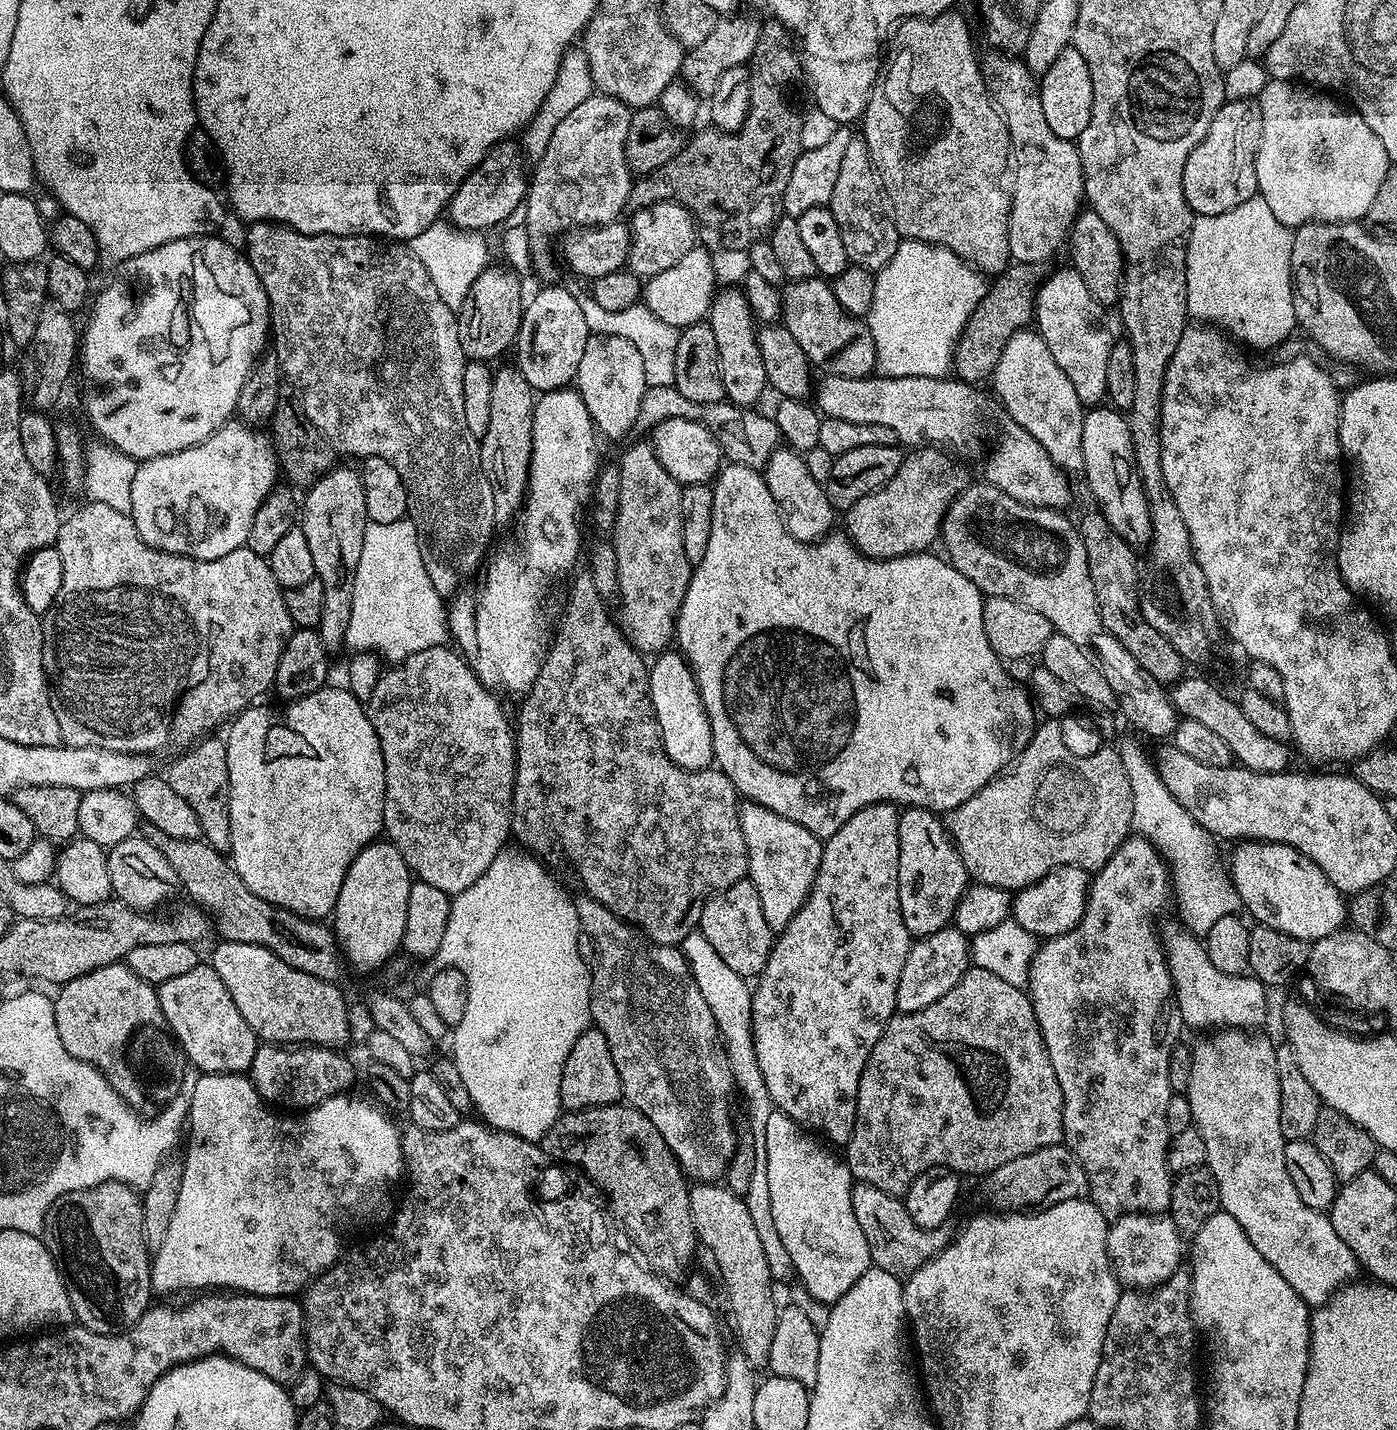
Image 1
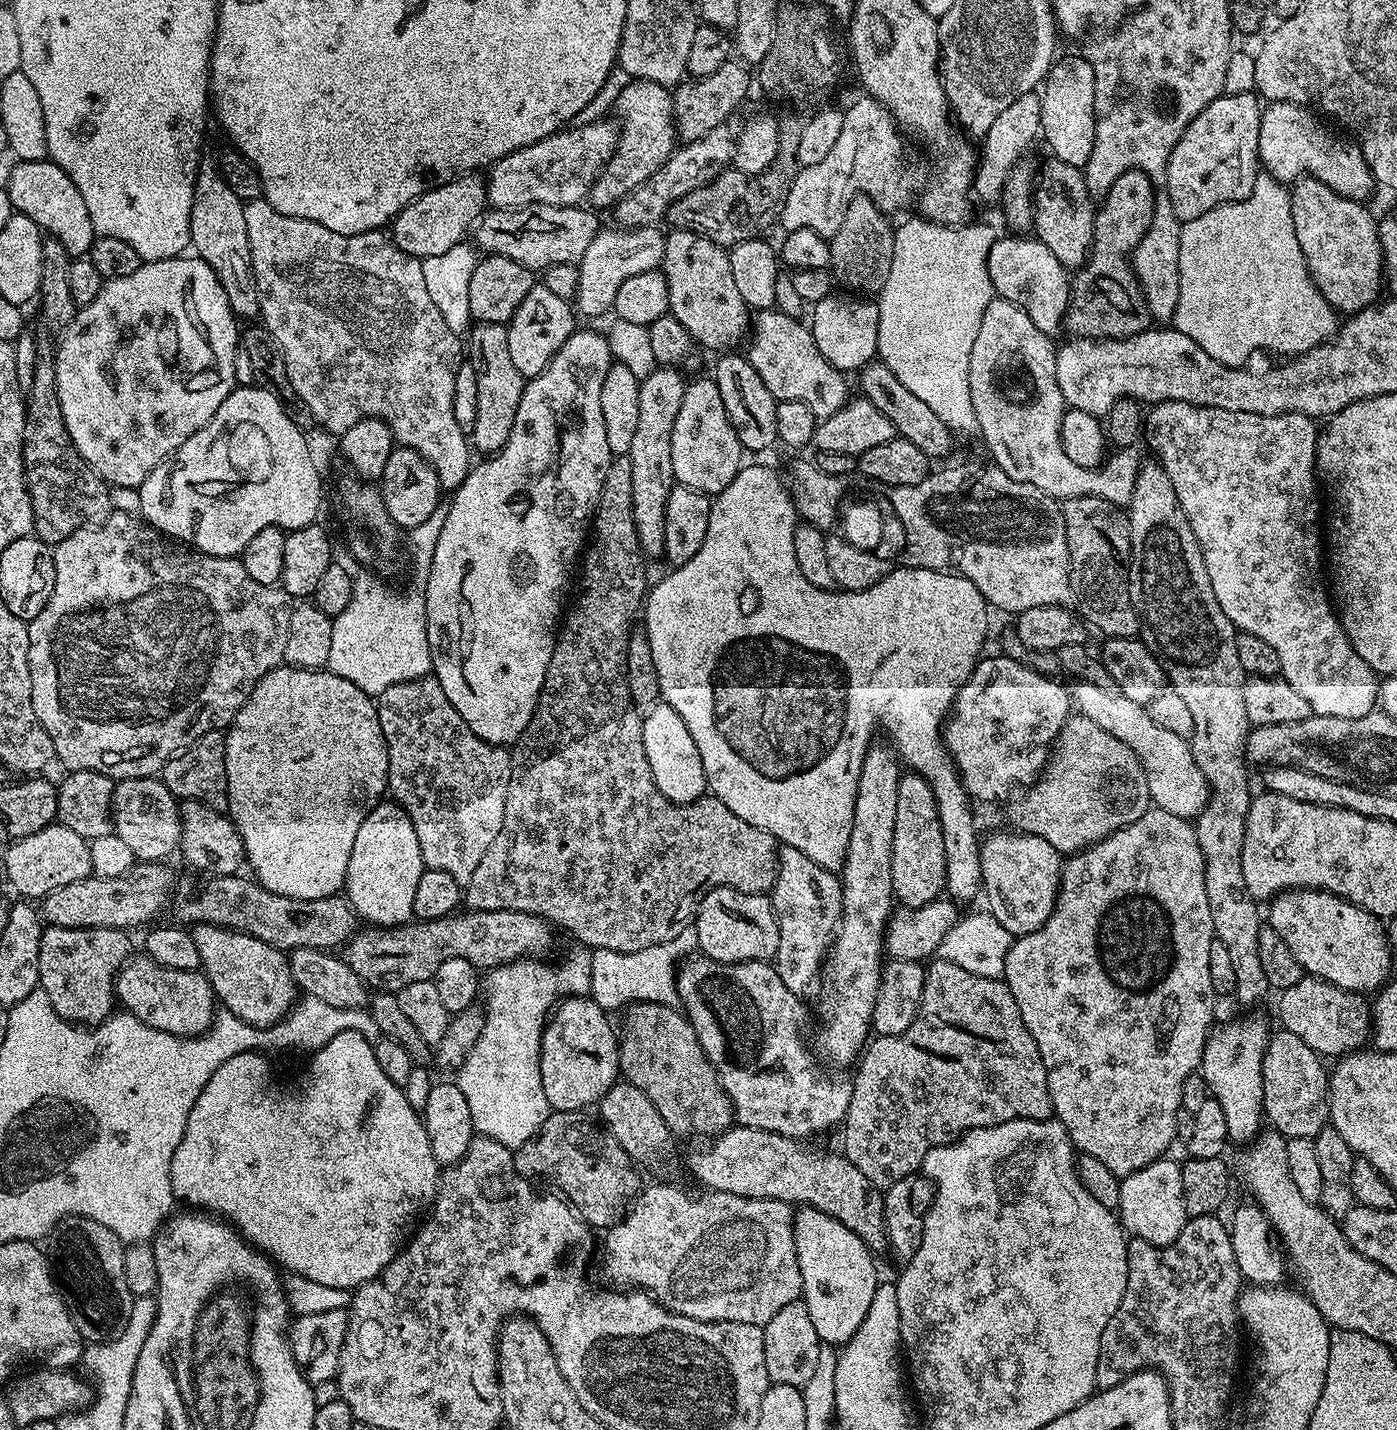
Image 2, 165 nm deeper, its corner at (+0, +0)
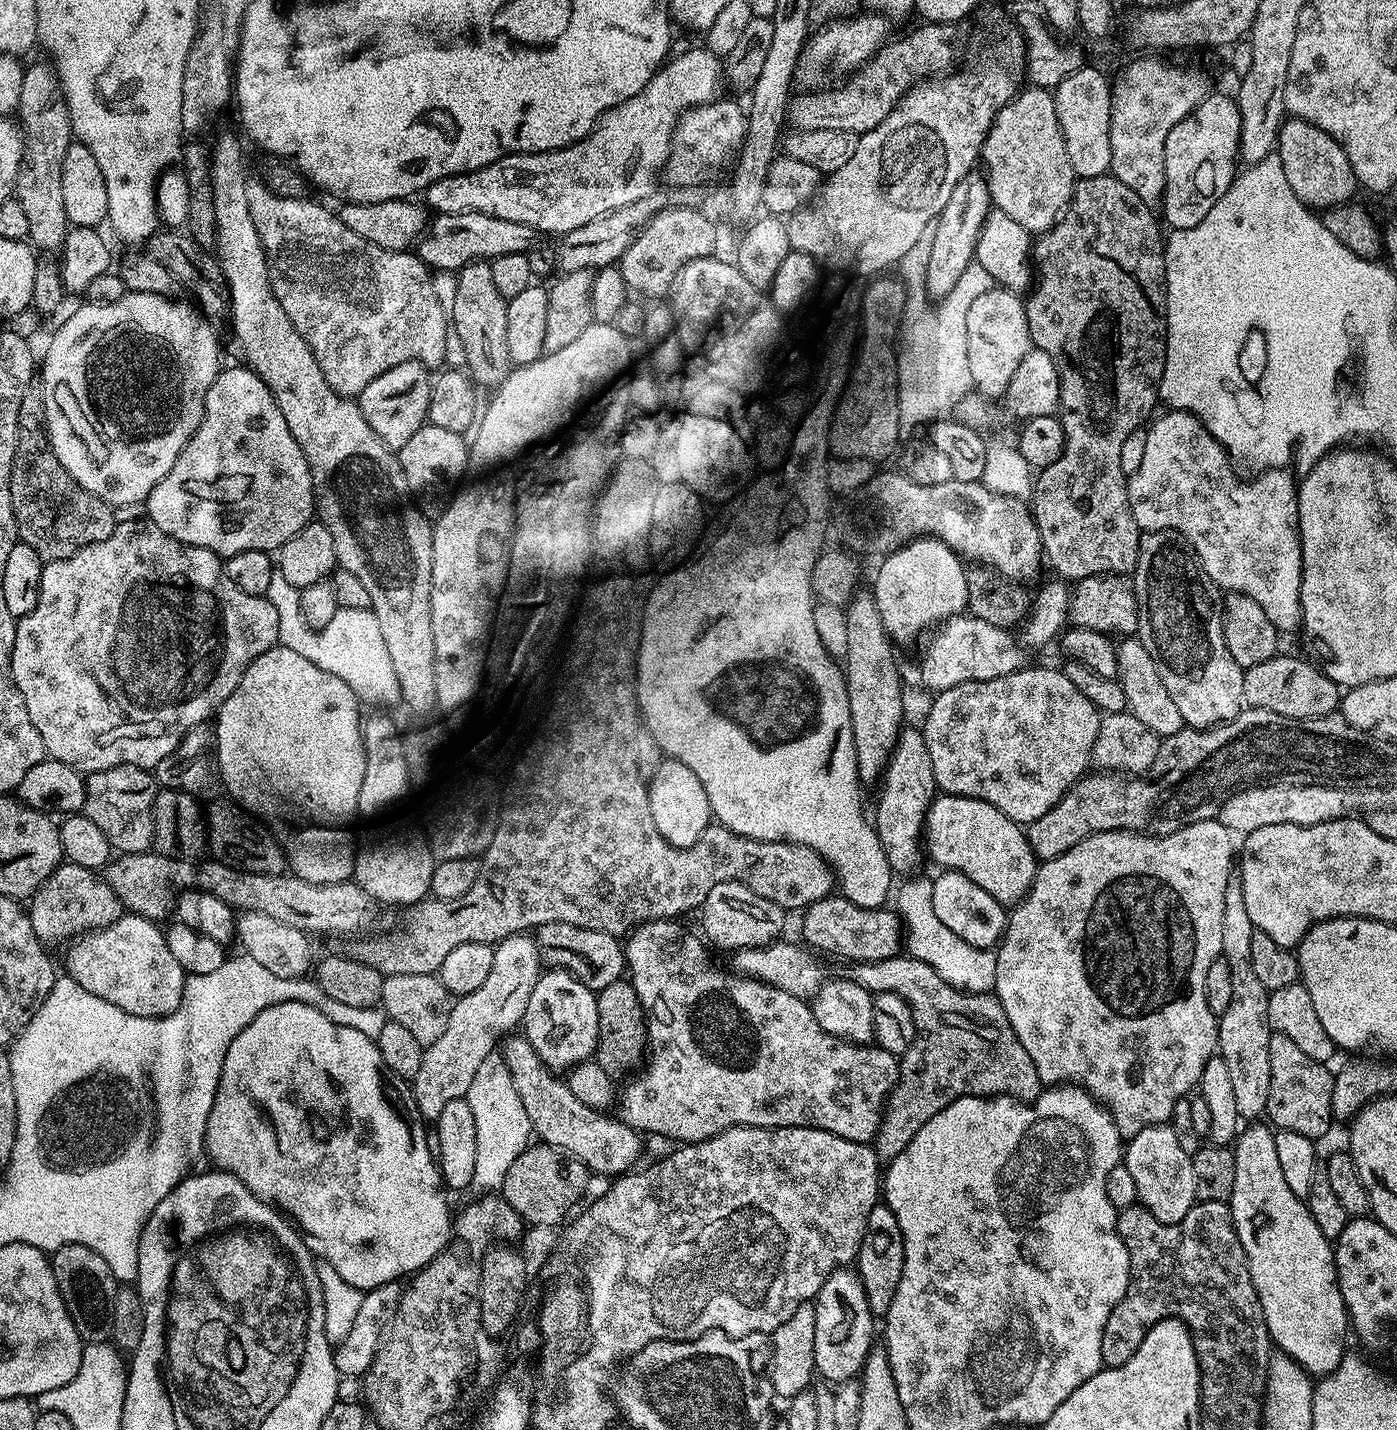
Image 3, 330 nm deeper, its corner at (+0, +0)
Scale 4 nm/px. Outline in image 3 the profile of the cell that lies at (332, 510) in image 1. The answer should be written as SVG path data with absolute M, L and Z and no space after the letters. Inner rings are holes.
M418 360L390 366L390 370L378 374L372 379L370 386L360 392L358 403L362 418L366 418L370 430L374 430L388 448L399 450L406 446L406 441L427 421L431 385L429 369Z

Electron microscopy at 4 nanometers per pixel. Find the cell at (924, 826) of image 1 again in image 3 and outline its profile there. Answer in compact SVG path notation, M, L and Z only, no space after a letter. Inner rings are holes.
M905 727L896 740L896 745L888 755L888 765L884 768L882 785L884 789L880 792L880 801L876 804L876 820L874 827L876 836L880 839L882 850L888 859L889 869L893 873L908 872L904 874L916 874L920 868L920 863L925 863L926 852L922 847L922 833L924 821L929 805L936 799L938 789L934 778L934 766L930 762L930 750L926 750L926 738L919 727Z

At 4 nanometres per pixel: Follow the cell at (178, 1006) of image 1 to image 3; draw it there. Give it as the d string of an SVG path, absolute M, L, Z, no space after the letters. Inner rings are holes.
M125 914L118 918L118 922L108 924L105 928L97 928L94 932L85 932L75 937L67 948L63 969L66 975L78 982L82 990L118 1006L126 1014L138 1014L142 1018L169 1016L182 1002L186 974L172 957L170 946L166 946L164 928L155 920Z

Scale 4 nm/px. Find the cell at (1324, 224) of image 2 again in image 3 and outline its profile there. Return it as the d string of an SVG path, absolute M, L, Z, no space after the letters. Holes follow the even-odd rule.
M1295 118L1285 119L1281 124L1276 138L1275 151L1280 157L1280 165L1286 174L1286 182L1290 182L1290 190L1299 198L1306 208L1313 210L1327 210L1339 208L1341 204L1347 204L1358 192L1356 175L1350 166L1350 158L1322 130L1317 124L1311 124L1305 120Z

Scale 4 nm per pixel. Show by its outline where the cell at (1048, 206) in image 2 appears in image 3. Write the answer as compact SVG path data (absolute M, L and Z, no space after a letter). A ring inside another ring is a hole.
M1025 87L1017 92L1009 104L998 110L984 139L984 145L980 147L979 159L988 167L986 179L993 209L1002 214L1010 214L1010 218L1014 218L1014 222L1018 222L1018 226L1022 226L1029 234L1049 232L1072 201L1072 192L1076 188L1078 178L1066 154L1062 126L1058 126L1055 95L1047 88Z

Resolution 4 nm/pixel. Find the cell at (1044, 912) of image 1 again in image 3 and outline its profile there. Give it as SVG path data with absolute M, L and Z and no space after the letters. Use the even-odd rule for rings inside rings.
M937 795L926 813L922 844L929 861L941 864L941 869L960 872L1005 906L1019 904L1036 877L1038 857L1032 851L1027 831L1006 818L1002 810L978 798Z

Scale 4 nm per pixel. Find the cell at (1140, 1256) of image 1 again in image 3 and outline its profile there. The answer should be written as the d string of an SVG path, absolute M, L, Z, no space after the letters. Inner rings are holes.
M1155 1124L1131 1136L1123 1149L1122 1163L1130 1170L1138 1186L1138 1203L1150 1210L1158 1222L1182 1222L1182 1218L1186 1218L1186 1214L1190 1214L1190 1210L1198 1203L1192 1156L1181 1149L1177 1134L1168 1124Z

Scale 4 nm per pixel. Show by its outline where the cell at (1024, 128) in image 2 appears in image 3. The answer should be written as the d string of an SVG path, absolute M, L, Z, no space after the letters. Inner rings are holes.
M976 170L969 172L958 182L958 186L954 186L946 206L942 206L942 210L931 225L930 239L926 244L928 261L924 279L924 290L929 297L942 298L948 294L958 282L958 278L962 278L966 266L974 262L977 238L989 212L993 211L988 181L978 173Z

